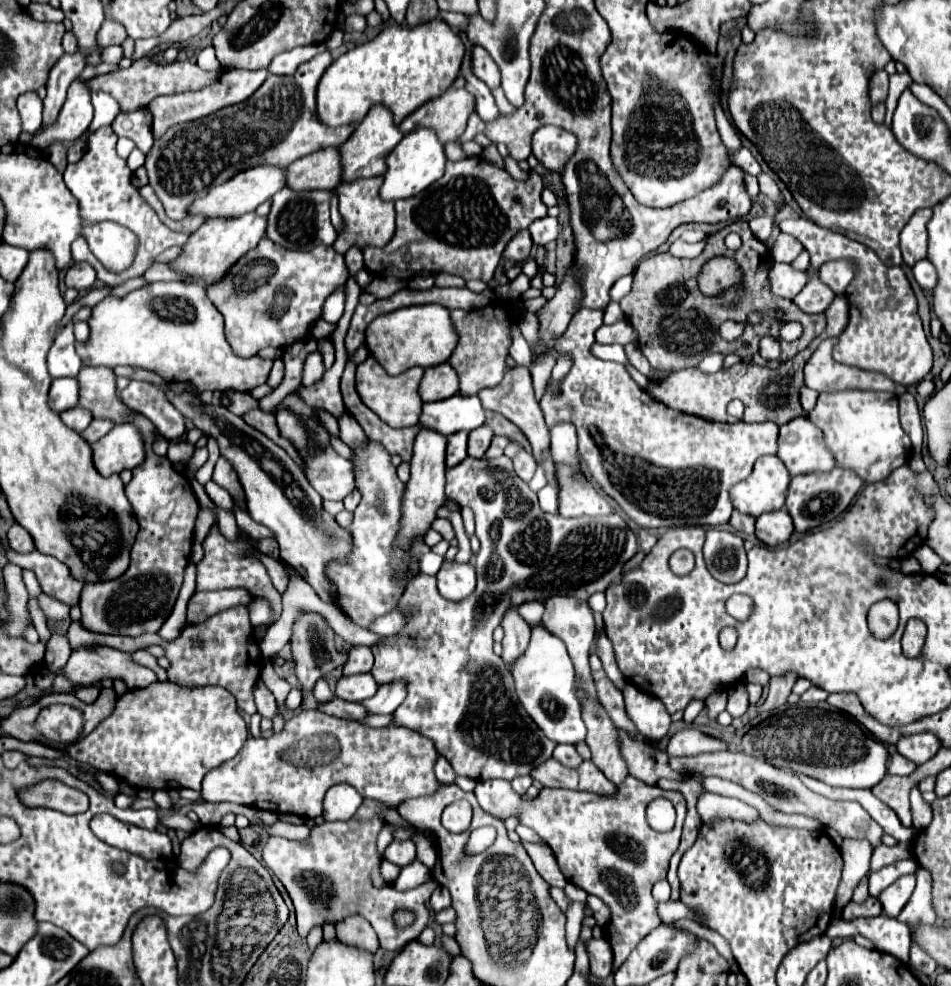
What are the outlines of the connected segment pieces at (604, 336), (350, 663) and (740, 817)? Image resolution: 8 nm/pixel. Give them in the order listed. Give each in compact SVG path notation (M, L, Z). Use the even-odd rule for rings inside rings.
M622 319L614 325L602 325L596 331L596 341L598 343L620 343L620 345L636 343L638 341L638 331L626 319Z
M356 645L348 651L348 661L342 665L342 675L358 675L358 673L368 673L372 669L374 657L370 647Z
M704 793L698 801L698 811L704 823L714 823L720 819L732 819L732 821L756 821L758 811L740 799L722 797L716 793Z

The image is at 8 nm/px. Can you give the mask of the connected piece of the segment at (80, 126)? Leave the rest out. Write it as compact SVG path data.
M74 79L68 87L66 103L60 111L60 117L54 125L40 129L32 143L40 149L46 149L52 141L76 141L80 135L88 131L88 125L92 121L92 103L90 103L90 91L86 81Z

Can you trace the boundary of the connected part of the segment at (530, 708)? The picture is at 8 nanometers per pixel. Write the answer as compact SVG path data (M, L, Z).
M532 627L530 643L512 667L510 673L514 677L516 695L532 717L532 721L542 729L542 733L556 743L578 743L586 739L586 725L580 715L580 701L574 695L574 667L568 657L564 643L548 633L544 627Z

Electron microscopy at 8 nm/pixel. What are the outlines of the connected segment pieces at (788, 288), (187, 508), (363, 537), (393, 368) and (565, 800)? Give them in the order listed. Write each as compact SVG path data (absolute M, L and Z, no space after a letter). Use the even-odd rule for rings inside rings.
M774 263L770 271L772 291L780 297L794 299L807 283L807 270L798 271L784 263Z
M150 445L144 461L132 469L132 475L132 481L126 485L126 497L140 525L132 547L132 563L128 571L114 581L86 583L78 605L82 611L82 627L96 633L138 637L142 633L156 633L174 607L192 549L194 521L200 505L188 479L172 467L168 457L156 455Z
M366 437L366 443L352 447L354 459L354 479L356 479L356 489L362 495L360 505L354 511L354 521L350 525L352 537L354 537L354 551L350 557L350 565L332 565L330 567L330 577L334 577L336 585L338 585L338 605L340 609L360 627L368 627L378 615L390 613L398 607L398 601L402 597L402 589L400 585L396 585L392 581L392 567L388 563L390 559L390 547L392 547L392 539L396 537L396 531L400 529L400 501L402 501L402 493L404 493L404 483L398 479L396 475L396 467L390 461L390 453L386 451L386 447L378 441L372 441Z
M412 305L376 317L366 329L364 345L370 355L382 363L388 375L398 375L410 367L432 367L446 363L456 347L456 331L446 307Z
M628 776L616 787L612 797L544 787L534 801L522 801L522 797L512 791L510 783L502 779L478 783L474 795L480 807L490 815L500 819L516 817L520 825L534 829L554 851L562 875L608 905L610 921L602 935L612 947L612 965L622 965L630 951L662 923L656 911L658 903L652 897L652 885L666 877L668 861L680 843L686 815L686 803L680 793L664 791ZM656 797L666 797L674 803L676 825L668 833L654 831L646 821L646 805Z

